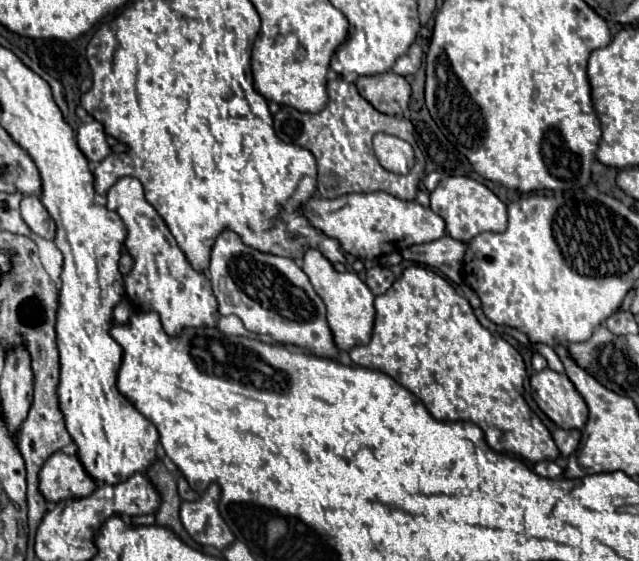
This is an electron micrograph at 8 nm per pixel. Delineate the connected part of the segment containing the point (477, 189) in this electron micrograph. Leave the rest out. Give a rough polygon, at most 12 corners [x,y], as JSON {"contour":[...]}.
{"contour":[[446,176],[430,208],[470,242],[506,230],[506,204],[468,176]]}

